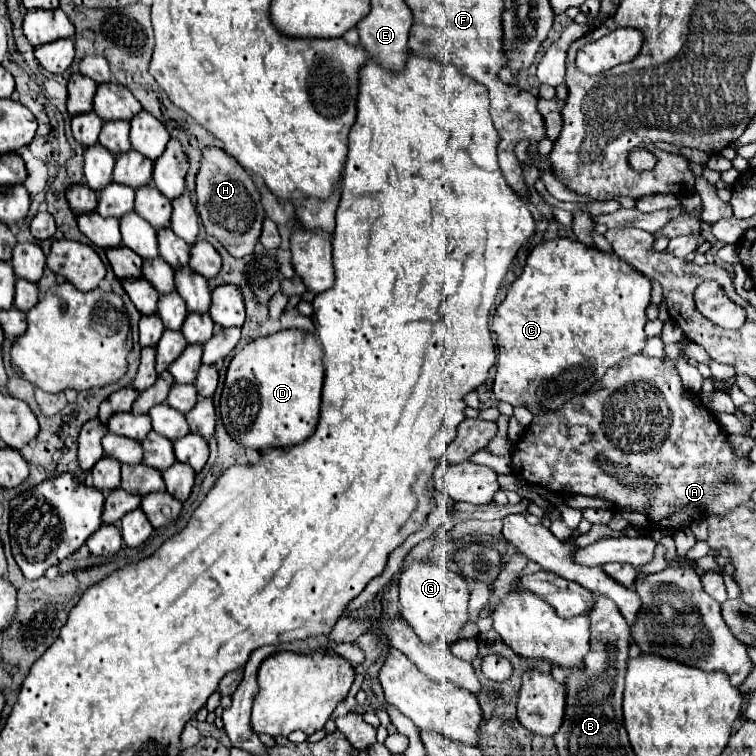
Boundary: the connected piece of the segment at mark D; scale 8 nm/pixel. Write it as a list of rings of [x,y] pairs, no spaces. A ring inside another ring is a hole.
[[[288,328],[256,338],[228,366],[220,396],[222,422],[232,438],[260,452],[268,450],[268,446],[300,444],[316,428],[322,382],[322,346],[318,346],[314,332]]]

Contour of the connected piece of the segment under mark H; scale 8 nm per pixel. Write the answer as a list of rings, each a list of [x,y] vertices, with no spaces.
[[[216,146],[204,150],[196,176],[196,198],[202,224],[210,236],[214,236],[234,258],[244,258],[254,252],[264,220],[260,194],[252,176],[232,156]]]

